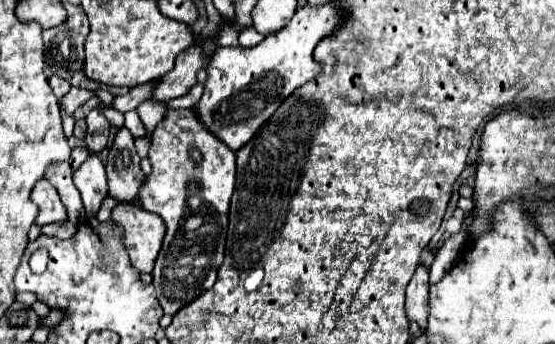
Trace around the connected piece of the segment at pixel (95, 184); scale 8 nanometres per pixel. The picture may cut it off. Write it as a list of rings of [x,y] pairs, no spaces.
[[[90,155],[86,163],[74,171],[74,185],[82,195],[86,213],[98,213],[102,201],[108,197],[106,171],[98,155]]]

